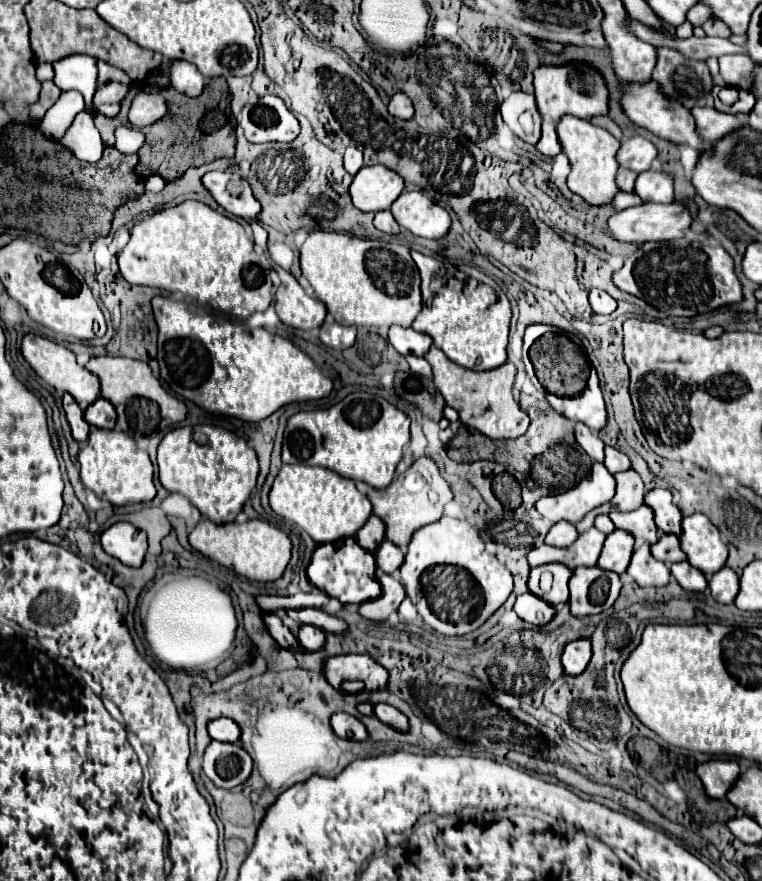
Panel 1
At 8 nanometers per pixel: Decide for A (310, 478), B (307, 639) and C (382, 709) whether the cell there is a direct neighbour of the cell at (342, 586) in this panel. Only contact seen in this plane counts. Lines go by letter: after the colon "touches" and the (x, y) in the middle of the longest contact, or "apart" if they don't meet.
A: touches (336, 539)
B: apart
C: apart

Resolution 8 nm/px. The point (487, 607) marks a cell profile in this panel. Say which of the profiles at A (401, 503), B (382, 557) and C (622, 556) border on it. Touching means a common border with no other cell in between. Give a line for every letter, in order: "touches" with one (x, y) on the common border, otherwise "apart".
A: touches (423, 526)
B: touches (402, 563)
C: apart

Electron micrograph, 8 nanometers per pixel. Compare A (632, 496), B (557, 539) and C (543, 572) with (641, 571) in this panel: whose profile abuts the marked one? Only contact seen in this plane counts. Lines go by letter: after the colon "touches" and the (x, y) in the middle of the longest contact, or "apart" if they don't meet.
A: apart
B: apart
C: apart

